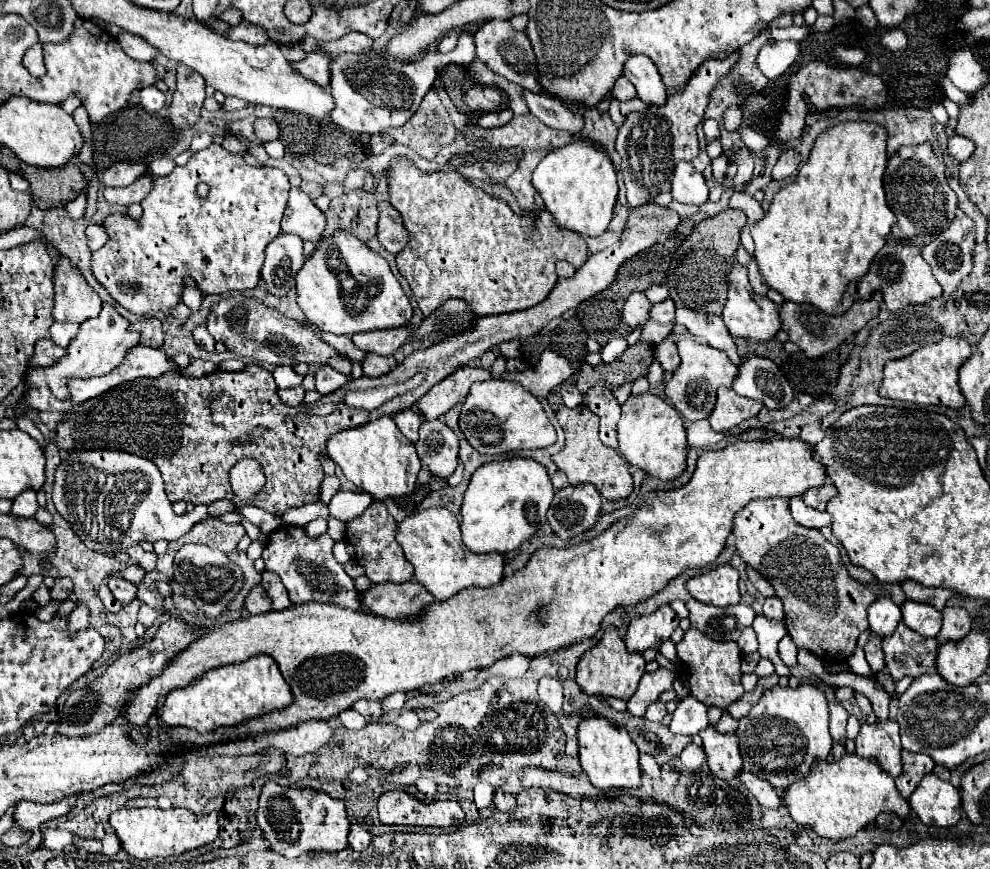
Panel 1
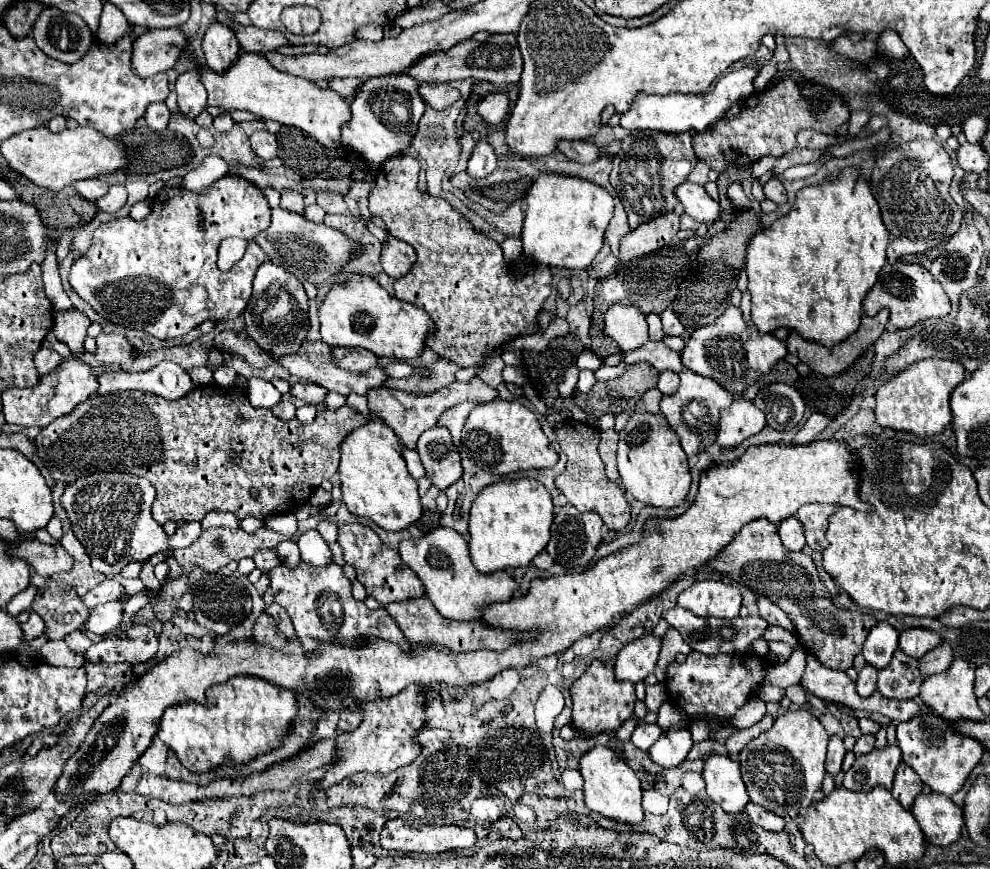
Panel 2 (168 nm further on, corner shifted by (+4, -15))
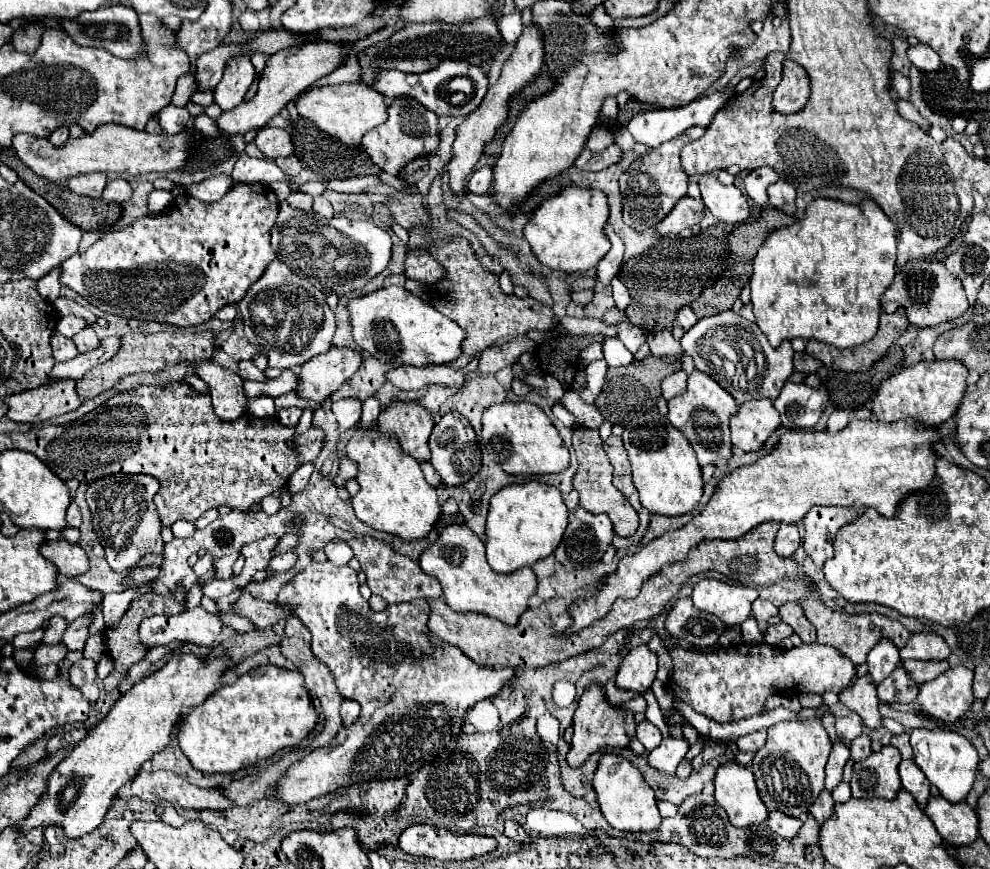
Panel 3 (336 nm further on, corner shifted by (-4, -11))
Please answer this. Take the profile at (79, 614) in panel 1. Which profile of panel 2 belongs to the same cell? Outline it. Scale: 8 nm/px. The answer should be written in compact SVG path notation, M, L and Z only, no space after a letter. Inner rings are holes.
M47 641L41 649L39 649L39 657L45 659L45 663L49 665L61 665L61 667L83 667L85 665L85 657L73 653L65 641Z

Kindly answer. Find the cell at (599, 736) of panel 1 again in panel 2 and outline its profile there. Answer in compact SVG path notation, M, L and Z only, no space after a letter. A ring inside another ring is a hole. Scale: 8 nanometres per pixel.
M595 747L581 757L581 775L585 779L585 805L589 811L599 813L603 817L615 819L627 825L639 825L643 819L641 809L641 783L637 775L627 767L621 757L617 757L607 747Z

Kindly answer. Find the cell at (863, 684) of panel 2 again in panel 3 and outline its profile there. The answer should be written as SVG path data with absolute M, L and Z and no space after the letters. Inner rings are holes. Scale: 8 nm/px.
M869 675L859 677L853 687L845 687L841 691L841 703L845 703L851 711L855 711L865 721L865 725L873 729L881 727L877 683Z

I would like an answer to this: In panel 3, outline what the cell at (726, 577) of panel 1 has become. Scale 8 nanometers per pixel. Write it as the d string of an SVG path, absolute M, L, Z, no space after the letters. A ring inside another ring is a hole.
M703 579L695 583L691 599L701 611L717 615L723 623L741 625L751 615L751 605L759 591L747 585L725 583L719 579Z

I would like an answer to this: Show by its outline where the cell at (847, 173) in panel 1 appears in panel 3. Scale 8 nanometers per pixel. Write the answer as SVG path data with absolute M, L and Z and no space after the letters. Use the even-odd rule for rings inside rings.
M821 197L813 199L805 215L797 223L773 231L753 259L755 265L749 283L755 323L773 347L783 339L795 337L825 341L839 349L867 343L877 333L879 299L895 275L895 245L897 227L873 199L863 199L859 205Z

